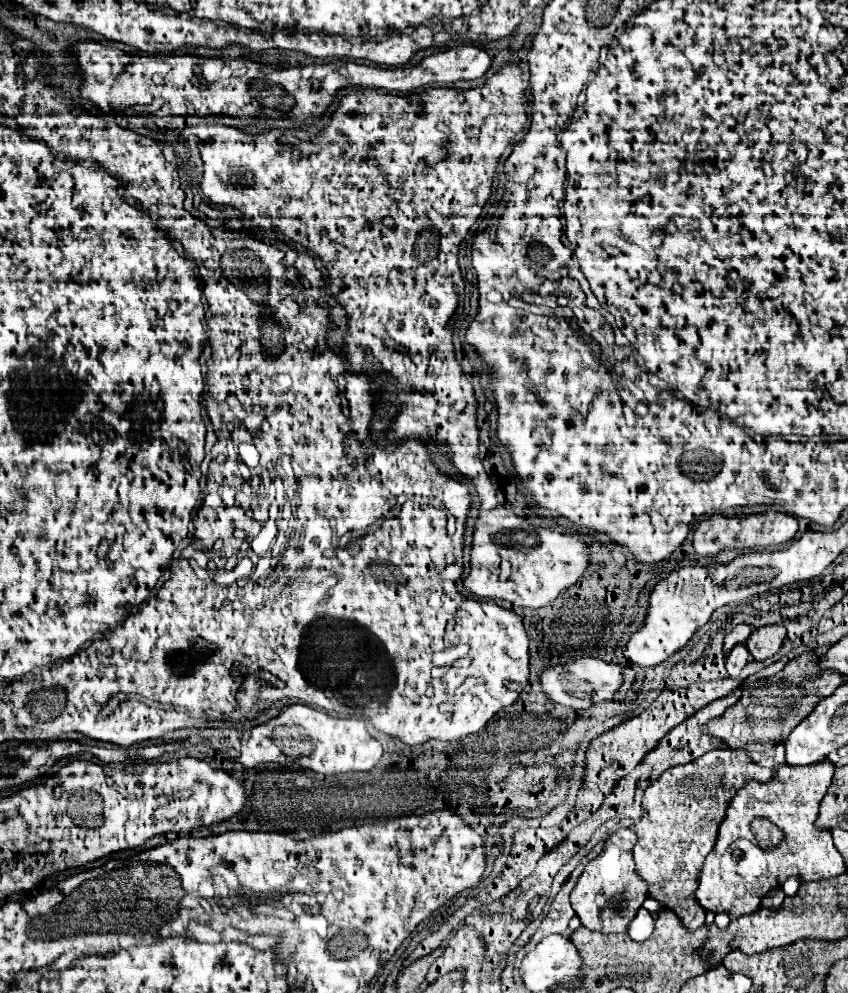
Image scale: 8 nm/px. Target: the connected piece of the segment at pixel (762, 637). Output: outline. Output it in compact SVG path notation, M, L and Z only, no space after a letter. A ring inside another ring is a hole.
M764 625L752 631L752 635L746 641L746 647L756 661L762 661L772 657L782 647L784 637L786 637L784 625Z

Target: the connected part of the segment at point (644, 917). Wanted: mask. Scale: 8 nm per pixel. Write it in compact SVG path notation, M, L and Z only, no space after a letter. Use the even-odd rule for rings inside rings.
M640 907L640 911L636 913L636 919L632 919L632 923L628 923L626 935L632 941L644 941L650 937L652 929L654 929L654 917L644 907Z

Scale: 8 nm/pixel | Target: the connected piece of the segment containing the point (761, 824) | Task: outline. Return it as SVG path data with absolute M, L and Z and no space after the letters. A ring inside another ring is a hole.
M752 819L752 833L756 835L760 847L764 851L772 851L772 847L782 843L782 833L780 827L776 827L774 823L768 823L766 819Z

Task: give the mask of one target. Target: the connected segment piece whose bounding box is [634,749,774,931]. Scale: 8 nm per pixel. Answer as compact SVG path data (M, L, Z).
M718 749L702 757L666 769L646 791L642 799L642 821L634 825L638 843L634 845L636 875L648 885L648 897L676 913L688 931L704 927L706 911L696 903L694 889L702 861L712 851L716 829L726 813L728 799L748 779L768 781L774 771L758 767L740 749Z

